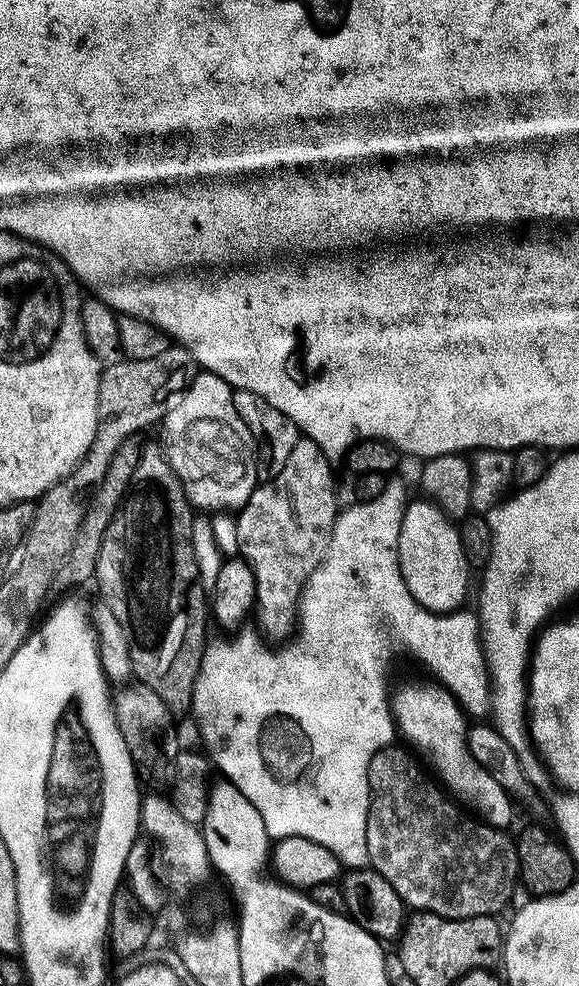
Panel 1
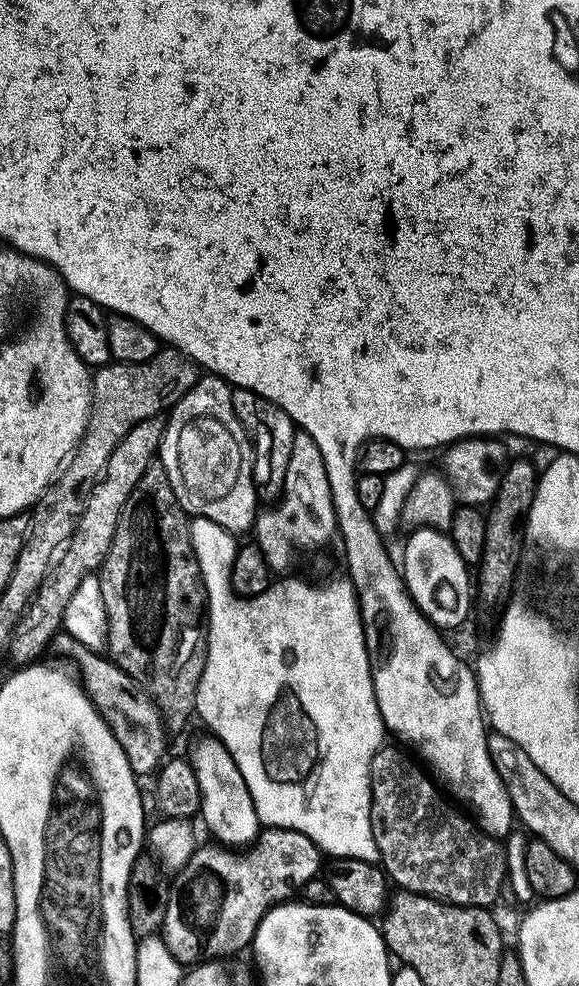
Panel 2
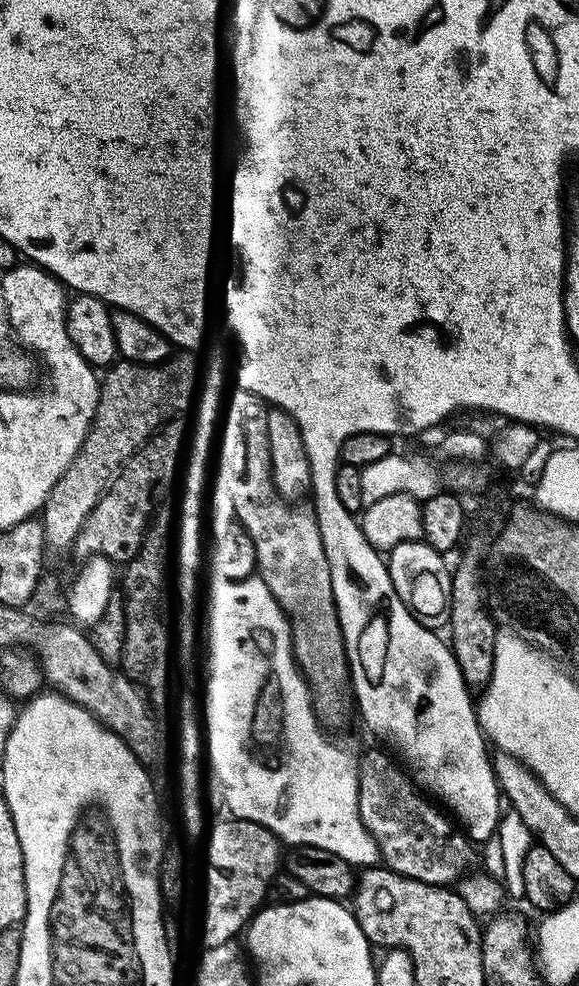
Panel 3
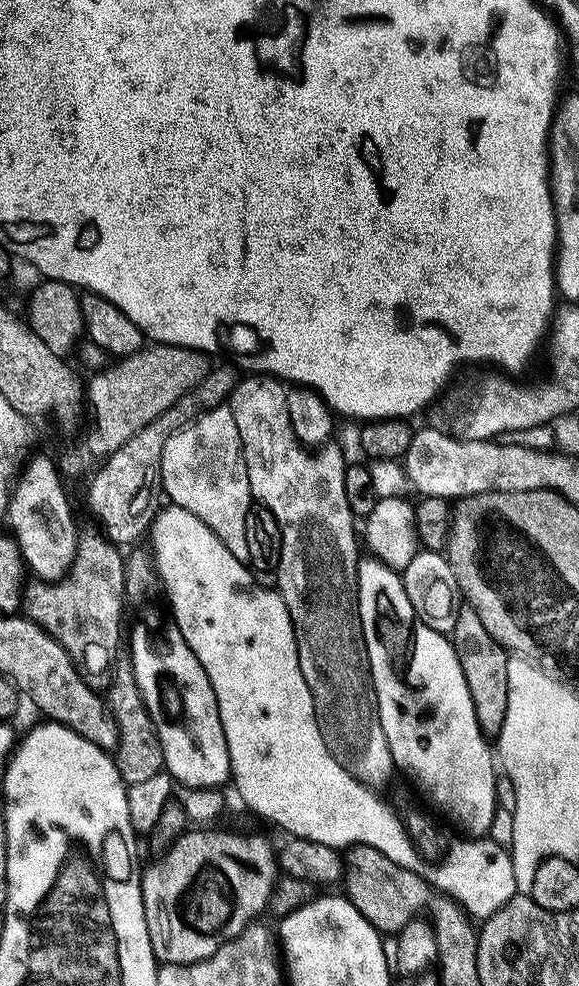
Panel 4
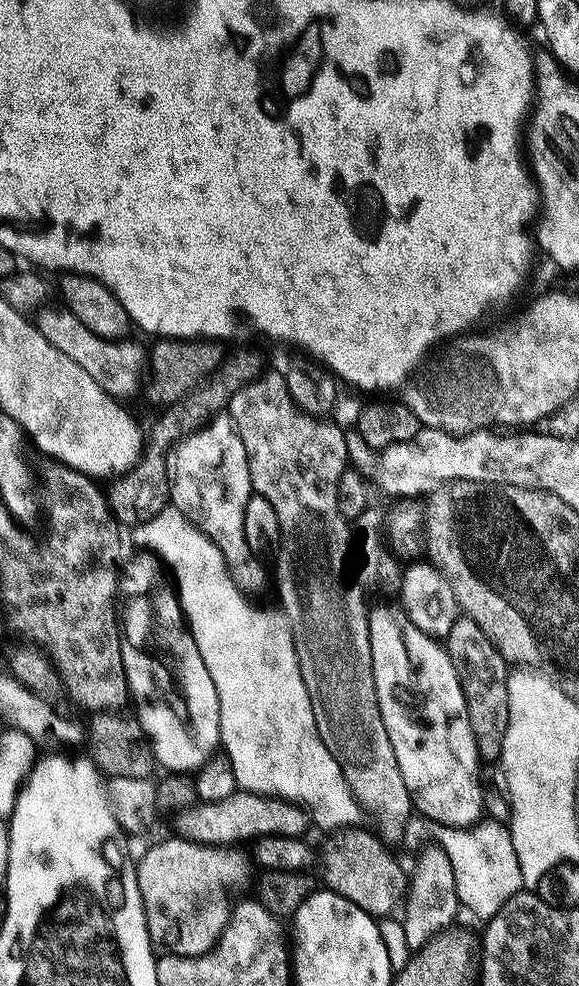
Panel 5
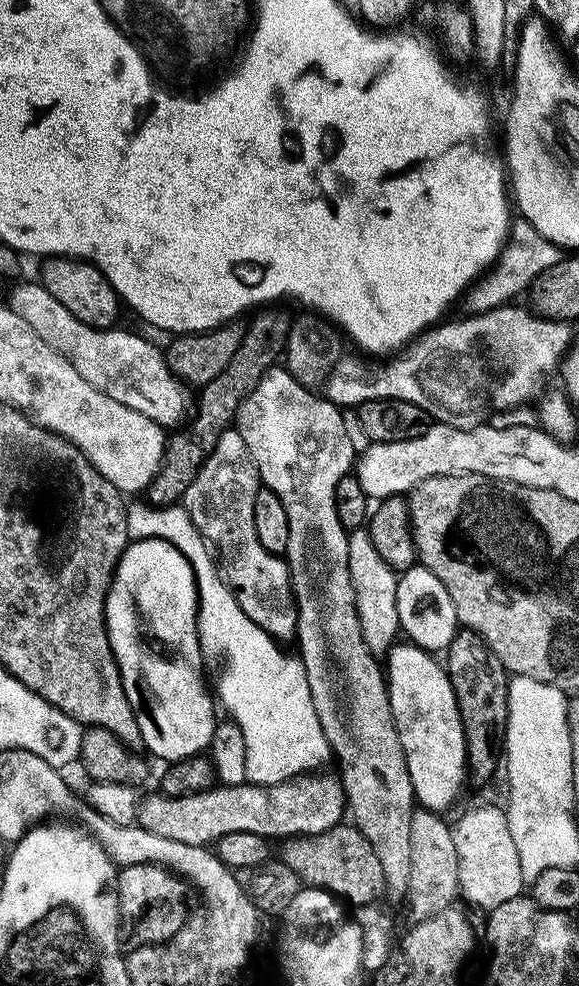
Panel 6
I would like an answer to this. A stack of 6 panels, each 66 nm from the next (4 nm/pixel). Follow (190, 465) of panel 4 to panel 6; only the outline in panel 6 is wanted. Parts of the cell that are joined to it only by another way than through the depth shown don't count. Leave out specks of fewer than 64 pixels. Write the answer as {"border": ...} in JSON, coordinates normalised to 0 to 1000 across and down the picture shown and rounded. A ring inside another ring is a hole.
{"border":[[[392,436],[378,439],[377,446],[373,455],[358,459],[358,466],[347,472],[335,491],[316,503],[316,518],[323,519],[330,534],[370,557],[377,575],[394,595],[408,603],[408,610],[418,615],[425,627],[453,635],[453,639],[465,641],[480,651],[509,650],[515,622],[511,603],[504,600],[504,579],[497,577],[496,567],[466,562],[459,554],[446,550],[446,538],[439,533],[439,509],[453,497],[442,470],[435,468],[425,448],[418,448],[415,437]]]}

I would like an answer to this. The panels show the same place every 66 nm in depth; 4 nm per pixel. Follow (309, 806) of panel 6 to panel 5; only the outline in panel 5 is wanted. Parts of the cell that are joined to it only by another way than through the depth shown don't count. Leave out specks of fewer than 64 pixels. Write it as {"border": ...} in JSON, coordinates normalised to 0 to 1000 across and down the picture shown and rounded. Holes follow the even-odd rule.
{"border":[[[409,802],[397,808],[373,814],[344,814],[333,816],[304,829],[302,844],[313,851],[335,853],[339,856],[366,859],[402,859],[449,852],[453,849],[491,848],[523,849],[537,831],[527,820],[516,816],[499,815],[492,811],[439,806],[435,803]]]}

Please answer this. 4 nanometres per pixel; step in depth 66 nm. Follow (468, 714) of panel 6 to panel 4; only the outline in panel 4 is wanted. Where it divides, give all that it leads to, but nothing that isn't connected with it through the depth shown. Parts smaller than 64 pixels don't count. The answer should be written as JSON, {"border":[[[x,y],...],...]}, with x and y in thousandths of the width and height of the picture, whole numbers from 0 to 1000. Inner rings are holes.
{"border":[[[810,615],[796,616],[784,639],[777,642],[777,648],[788,657],[791,671],[798,671],[798,684],[805,684],[805,696],[812,696],[812,708],[819,708],[826,736],[838,746],[860,748],[874,732],[881,706],[881,688],[877,687],[881,662],[851,647],[846,639],[839,639],[832,627],[826,627],[826,619]]]}

